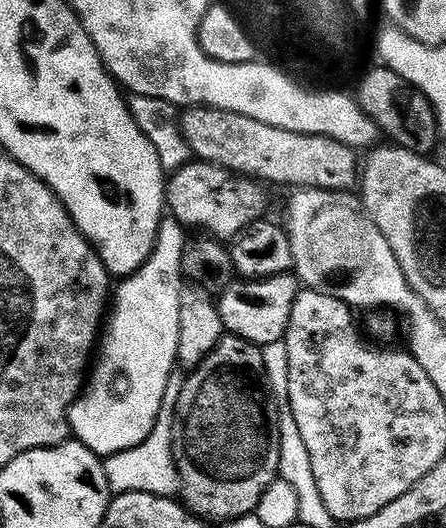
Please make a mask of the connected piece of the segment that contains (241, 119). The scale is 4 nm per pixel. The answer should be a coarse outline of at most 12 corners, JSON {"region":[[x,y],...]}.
{"region":[[187,107],[194,159],[259,181],[350,191],[355,148]]}

